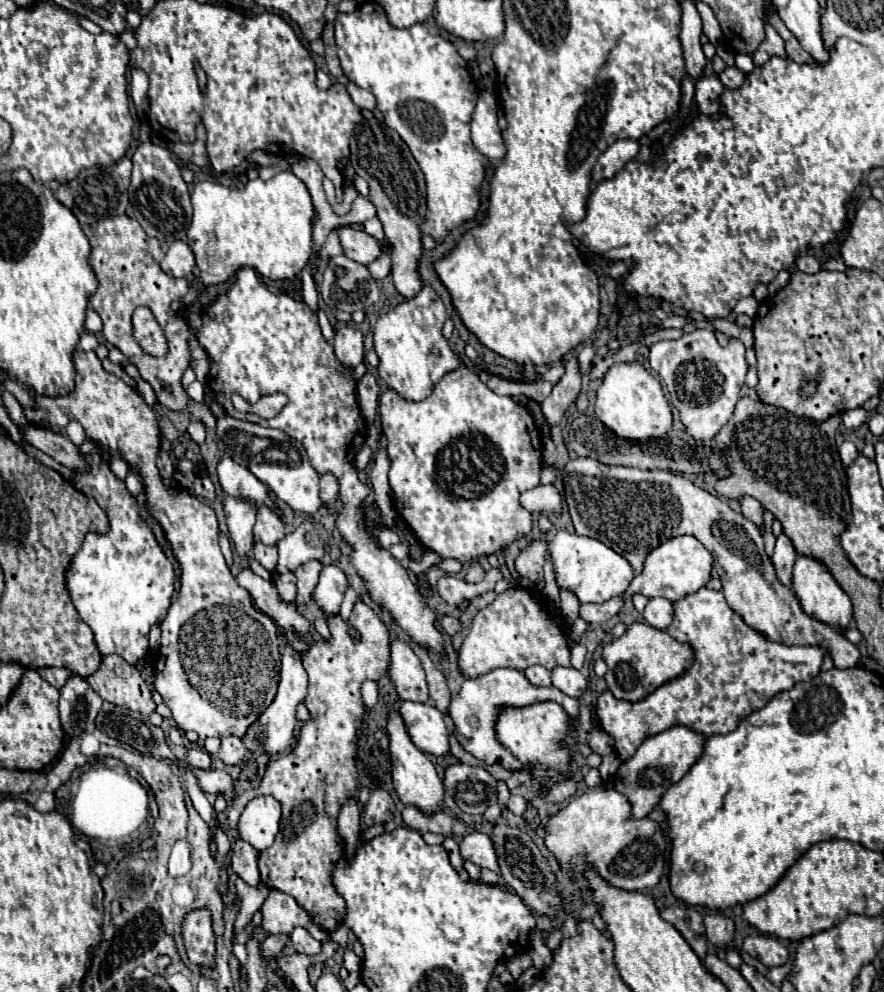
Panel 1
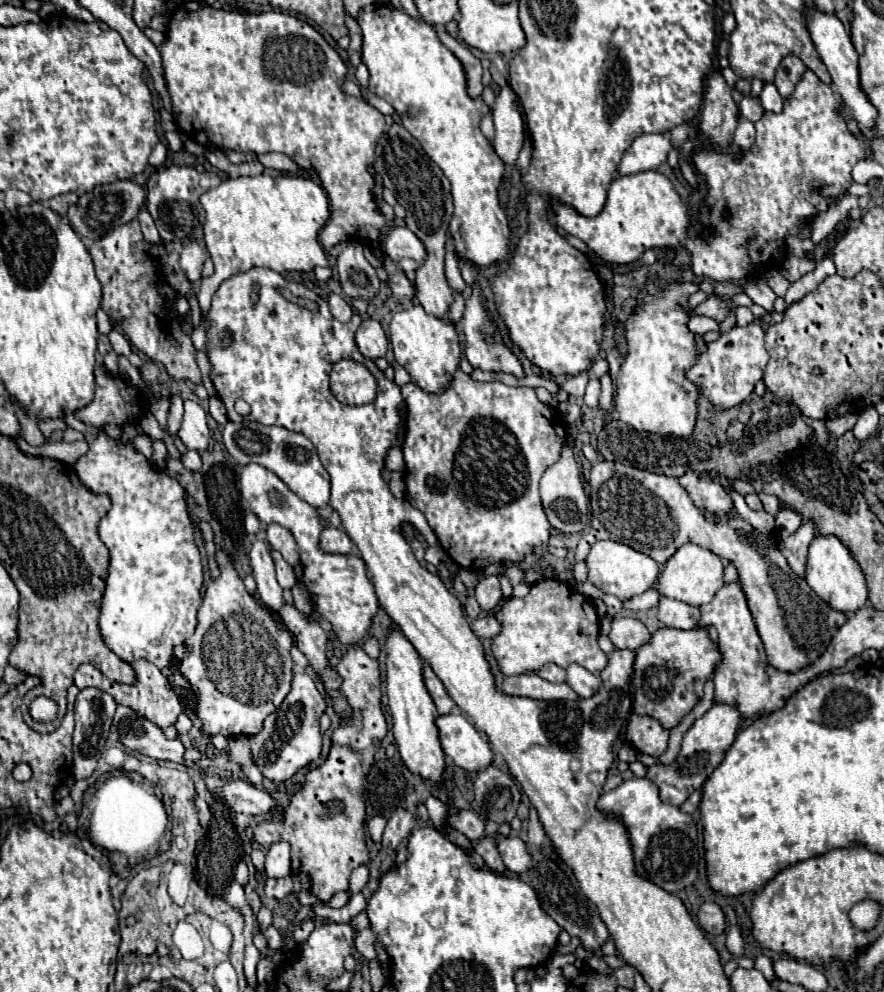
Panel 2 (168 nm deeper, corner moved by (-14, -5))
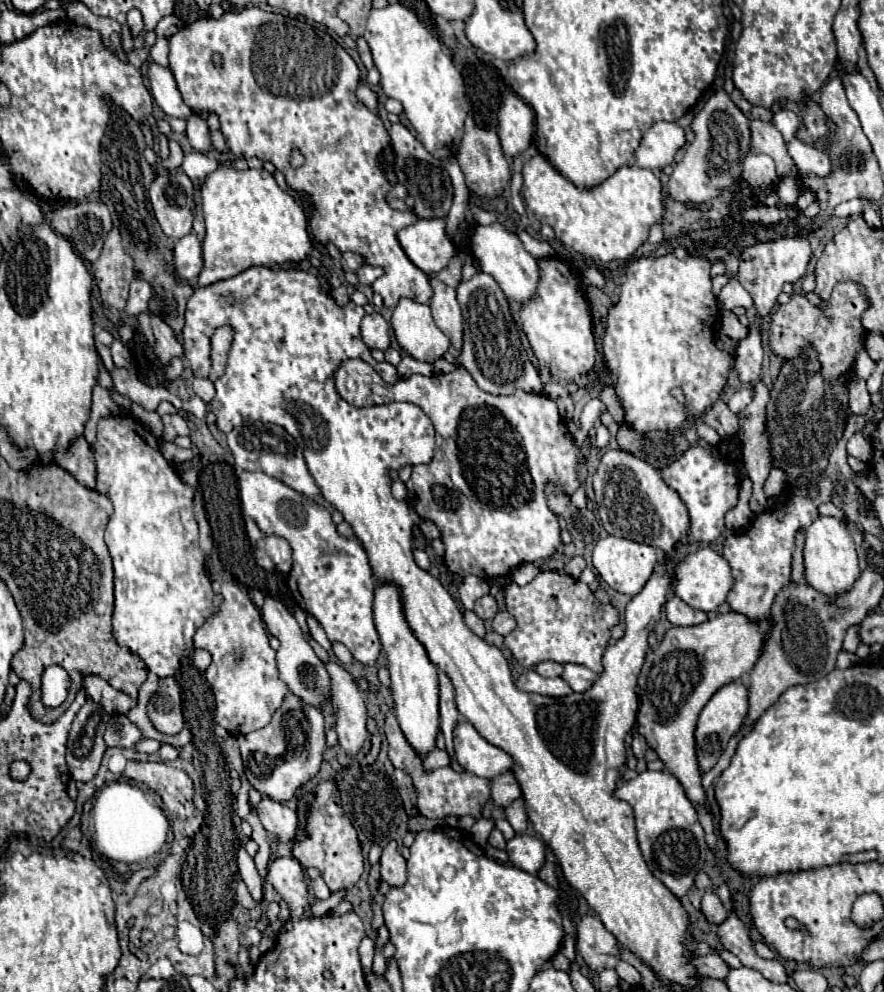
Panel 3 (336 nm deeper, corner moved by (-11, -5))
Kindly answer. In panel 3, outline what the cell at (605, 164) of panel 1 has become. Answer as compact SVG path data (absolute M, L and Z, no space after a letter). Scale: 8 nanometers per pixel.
M655 123L641 139L635 151L635 167L663 169L673 163L679 147L685 145L685 131L677 123Z

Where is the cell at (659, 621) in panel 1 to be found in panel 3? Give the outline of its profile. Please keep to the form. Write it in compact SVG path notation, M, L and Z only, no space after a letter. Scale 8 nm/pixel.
M669 595L667 603L665 603L665 613L667 619L671 621L671 625L681 625L681 627L689 627L689 625L701 625L707 621L707 613L689 607L687 603L683 603L677 595Z

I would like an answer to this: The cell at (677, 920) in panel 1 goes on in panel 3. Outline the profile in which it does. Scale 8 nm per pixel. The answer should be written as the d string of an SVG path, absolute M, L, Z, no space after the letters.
M705 893L701 899L701 911L705 915L705 919L709 921L709 925L719 925L727 919L727 911L721 905L719 897L715 893Z

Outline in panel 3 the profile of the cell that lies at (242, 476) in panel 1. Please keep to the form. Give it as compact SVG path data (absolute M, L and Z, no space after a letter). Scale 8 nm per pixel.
M243 471L239 477L239 495L241 495L243 513L249 515L265 535L281 535L289 541L293 549L293 567L291 567L287 585L297 605L321 623L321 627L325 629L331 641L343 643L359 663L363 665L377 663L377 657L381 653L381 643L379 643L377 629L373 623L375 581L373 581L373 573L369 567L369 559L361 543L357 539L349 541L349 539L339 537L335 531L335 523L331 521L331 515L323 505L317 505L313 499L293 491L291 487L287 487L275 477L265 475L263 471L253 471L253 473Z

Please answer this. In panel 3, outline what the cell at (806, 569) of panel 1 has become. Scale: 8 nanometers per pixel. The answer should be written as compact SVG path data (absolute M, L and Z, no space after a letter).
M817 517L805 529L805 579L807 583L827 597L841 597L849 593L855 581L861 577L859 559L855 551L855 543L847 525L835 517Z

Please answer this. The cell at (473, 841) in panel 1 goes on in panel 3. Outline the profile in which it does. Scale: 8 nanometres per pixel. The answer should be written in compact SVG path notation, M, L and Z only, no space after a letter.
M525 833L515 835L513 839L509 839L505 851L509 855L509 861L517 869L533 873L533 875L541 869L543 859L545 859L545 845L543 845L543 841L539 841L537 837L529 837Z

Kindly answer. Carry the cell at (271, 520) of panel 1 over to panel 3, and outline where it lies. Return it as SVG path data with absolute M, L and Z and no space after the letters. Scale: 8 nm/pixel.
M267 535L265 537L265 551L269 553L269 557L275 561L277 569L287 575L291 571L291 565L293 565L293 559L291 559L291 545L287 539L283 537L277 537L277 535Z

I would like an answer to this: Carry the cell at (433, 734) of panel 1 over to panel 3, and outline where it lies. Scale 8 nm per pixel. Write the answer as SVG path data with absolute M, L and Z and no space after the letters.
M459 721L455 725L453 745L457 763L477 777L491 779L493 775L499 775L501 771L511 771L513 767L513 759L499 747L487 743L467 721Z

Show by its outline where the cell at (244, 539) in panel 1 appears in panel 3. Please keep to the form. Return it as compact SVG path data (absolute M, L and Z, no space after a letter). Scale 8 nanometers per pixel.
M265 595L263 607L261 607L261 617L267 625L267 631L281 641L281 647L277 651L277 667L279 667L279 675L287 683L289 691L299 695L307 703L313 703L315 707L329 703L329 675L325 671L325 665L321 663L321 659L317 659L311 645L303 639L301 627L295 621L295 617L291 615L291 611L277 597Z

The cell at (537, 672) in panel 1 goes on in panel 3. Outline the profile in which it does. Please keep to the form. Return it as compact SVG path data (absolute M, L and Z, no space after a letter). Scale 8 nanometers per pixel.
M545 661L545 663L539 663L535 667L535 671L543 677L561 677L563 673L563 665L561 663L555 663L555 661Z

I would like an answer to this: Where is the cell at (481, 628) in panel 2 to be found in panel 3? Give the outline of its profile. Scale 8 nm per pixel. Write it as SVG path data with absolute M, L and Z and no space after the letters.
M501 611L501 613L497 613L497 615L493 617L491 627L493 627L495 633L499 633L499 635L507 635L509 631L513 631L513 627L515 627L515 619L513 619L507 611Z

